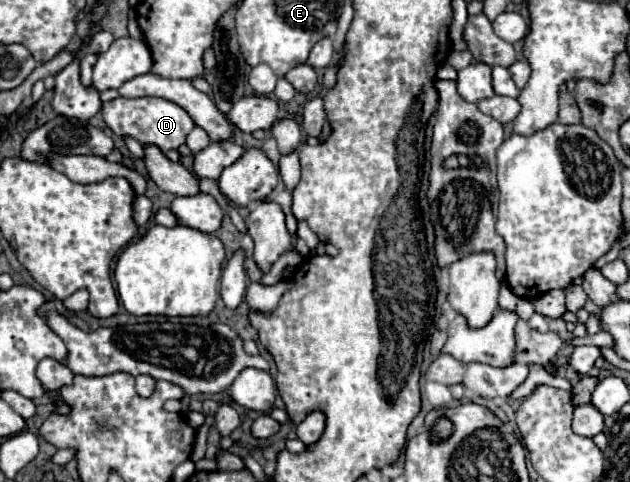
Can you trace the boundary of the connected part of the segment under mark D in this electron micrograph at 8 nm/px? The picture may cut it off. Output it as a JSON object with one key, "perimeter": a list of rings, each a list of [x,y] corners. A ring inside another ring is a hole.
{"perimeter":[[[120,96],[102,106],[102,116],[104,116],[106,126],[114,134],[130,136],[130,138],[138,140],[142,146],[156,146],[164,154],[168,150],[178,150],[186,142],[186,136],[190,134],[190,130],[194,128],[194,122],[184,108],[180,108],[178,104],[174,104],[170,100],[154,98],[154,96],[132,98],[132,100]]]}

